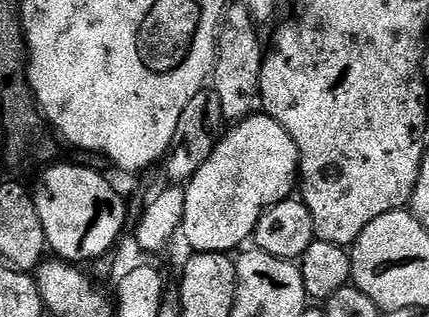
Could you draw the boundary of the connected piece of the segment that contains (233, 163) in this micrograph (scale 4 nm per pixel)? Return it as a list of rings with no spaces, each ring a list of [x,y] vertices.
[[[265,113],[252,114],[244,121],[233,124],[220,138],[219,142],[213,149],[206,163],[198,169],[196,174],[185,186],[186,211],[183,212],[183,223],[181,225],[181,236],[185,237],[190,249],[197,253],[230,253],[238,245],[243,246],[255,234],[258,222],[265,210],[271,206],[276,206],[279,202],[287,200],[294,192],[298,183],[300,169],[300,153],[297,151],[297,144],[294,139],[290,138],[289,133],[273,117]]]

